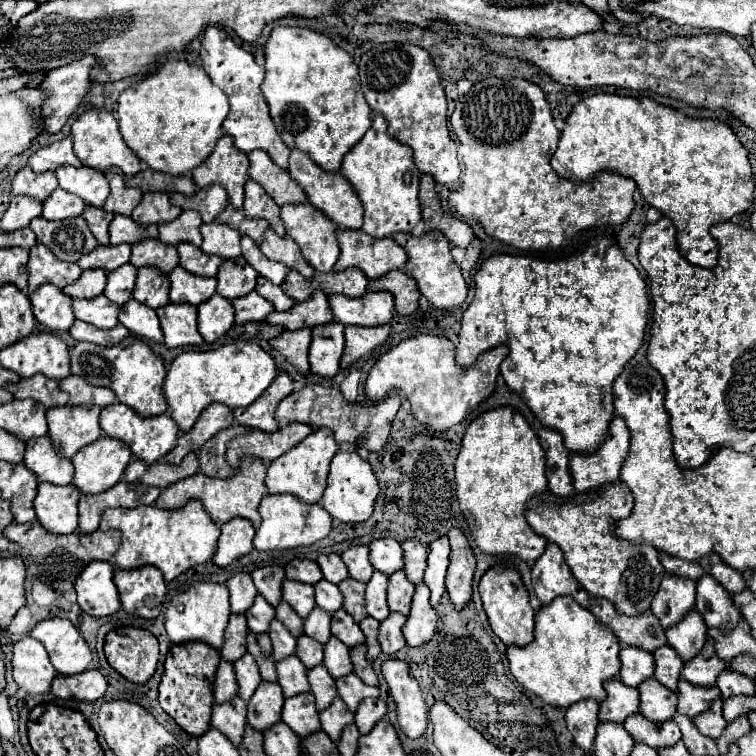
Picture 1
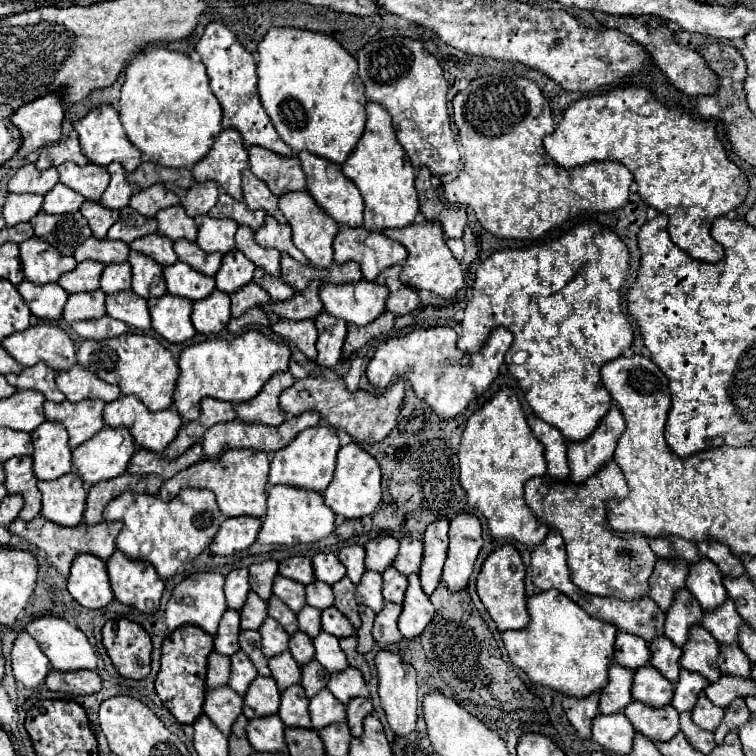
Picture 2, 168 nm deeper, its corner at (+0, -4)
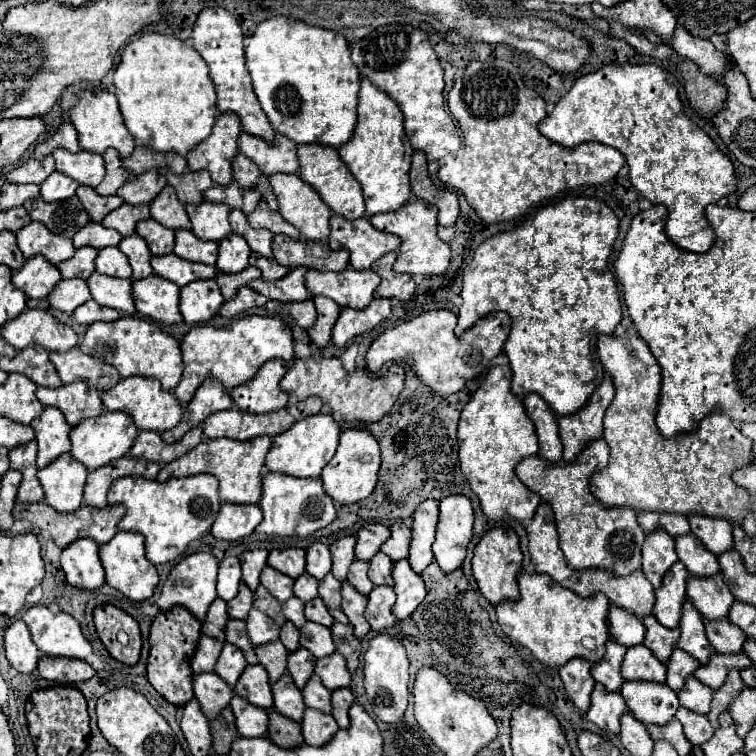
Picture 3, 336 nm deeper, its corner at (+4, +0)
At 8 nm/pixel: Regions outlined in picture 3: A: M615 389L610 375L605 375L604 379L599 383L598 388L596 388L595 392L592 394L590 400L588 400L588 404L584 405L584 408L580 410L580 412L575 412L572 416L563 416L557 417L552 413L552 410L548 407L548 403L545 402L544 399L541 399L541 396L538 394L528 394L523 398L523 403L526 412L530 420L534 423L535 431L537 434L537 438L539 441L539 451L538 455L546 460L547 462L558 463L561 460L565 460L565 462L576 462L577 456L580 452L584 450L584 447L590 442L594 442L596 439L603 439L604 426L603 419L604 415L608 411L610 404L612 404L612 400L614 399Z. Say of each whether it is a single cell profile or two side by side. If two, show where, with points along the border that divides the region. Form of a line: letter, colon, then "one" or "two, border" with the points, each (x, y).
A: two, border (557, 417), (558, 436), (563, 458)

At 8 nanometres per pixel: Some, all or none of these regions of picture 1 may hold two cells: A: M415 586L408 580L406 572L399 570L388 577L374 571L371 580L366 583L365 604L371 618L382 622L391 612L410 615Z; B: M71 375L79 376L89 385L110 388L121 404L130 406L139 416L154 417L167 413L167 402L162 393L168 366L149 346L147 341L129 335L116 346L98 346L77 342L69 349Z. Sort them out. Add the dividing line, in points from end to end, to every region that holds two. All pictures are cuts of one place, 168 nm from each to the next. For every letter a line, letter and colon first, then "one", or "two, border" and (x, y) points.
A: two, border (389, 577), (386, 589), (386, 603), (391, 611)
B: one

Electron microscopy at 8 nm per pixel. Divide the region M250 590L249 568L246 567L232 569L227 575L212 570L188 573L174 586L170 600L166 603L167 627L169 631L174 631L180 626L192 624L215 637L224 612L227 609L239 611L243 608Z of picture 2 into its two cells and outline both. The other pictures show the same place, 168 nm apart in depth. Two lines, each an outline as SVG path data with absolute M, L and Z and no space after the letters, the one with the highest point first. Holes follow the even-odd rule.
M249 568L232 569L225 575L224 592L228 609L239 611L243 608L250 590Z
M207 570L186 574L182 581L174 586L170 600L166 603L165 618L169 631L174 631L180 626L192 624L215 637L220 619L228 609L224 583L225 575L217 571Z

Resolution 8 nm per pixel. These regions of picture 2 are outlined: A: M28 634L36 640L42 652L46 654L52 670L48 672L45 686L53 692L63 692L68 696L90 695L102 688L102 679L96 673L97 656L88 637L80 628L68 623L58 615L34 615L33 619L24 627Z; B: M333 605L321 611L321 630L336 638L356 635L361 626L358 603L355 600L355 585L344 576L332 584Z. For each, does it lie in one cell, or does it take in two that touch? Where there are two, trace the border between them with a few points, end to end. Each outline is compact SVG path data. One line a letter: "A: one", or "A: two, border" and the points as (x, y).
A: two, border (53, 669), (60, 671), (73, 671), (75, 669), (94, 670)
B: two, border (333, 604), (344, 617), (356, 629)

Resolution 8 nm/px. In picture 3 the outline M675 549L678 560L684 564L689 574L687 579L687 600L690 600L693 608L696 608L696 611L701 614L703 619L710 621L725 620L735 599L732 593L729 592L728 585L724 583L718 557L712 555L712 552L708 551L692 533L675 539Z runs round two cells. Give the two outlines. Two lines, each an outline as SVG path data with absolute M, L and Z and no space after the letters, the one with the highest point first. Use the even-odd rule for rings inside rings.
M692 533L675 539L675 549L678 560L684 564L689 576L708 578L721 572L718 557L712 555Z
M721 572L708 578L689 576L687 579L687 600L701 614L703 619L710 621L725 620L730 607L735 601L728 585L724 583Z

